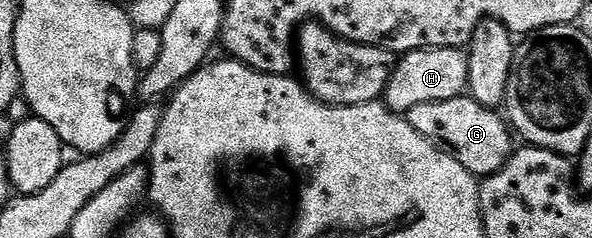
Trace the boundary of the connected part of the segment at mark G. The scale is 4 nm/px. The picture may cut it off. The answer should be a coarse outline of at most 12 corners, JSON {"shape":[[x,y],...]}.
{"shape":[[470,97],[414,105],[407,121],[471,175],[514,150],[499,110]]}

